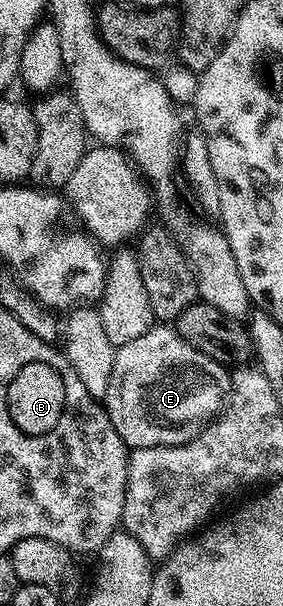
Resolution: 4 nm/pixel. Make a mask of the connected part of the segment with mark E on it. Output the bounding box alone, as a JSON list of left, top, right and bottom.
[102,325,230,448]

